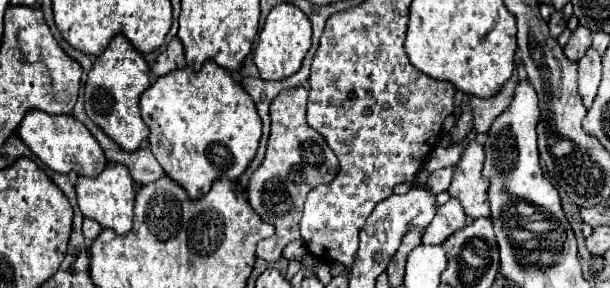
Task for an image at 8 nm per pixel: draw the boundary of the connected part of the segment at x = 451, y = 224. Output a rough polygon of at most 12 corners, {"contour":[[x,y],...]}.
{"contour":[[457,199],[437,209],[423,233],[425,245],[441,245],[467,221]]}

